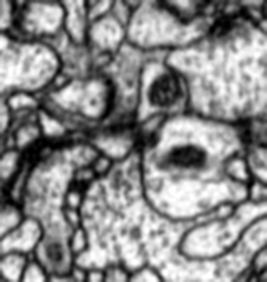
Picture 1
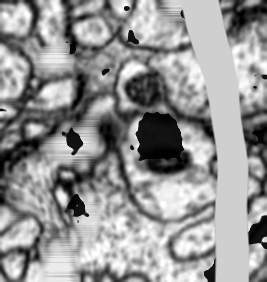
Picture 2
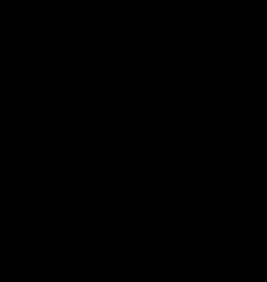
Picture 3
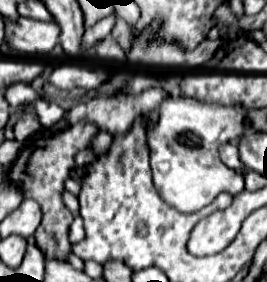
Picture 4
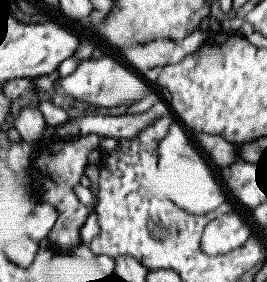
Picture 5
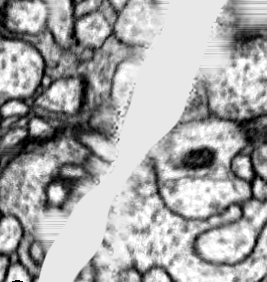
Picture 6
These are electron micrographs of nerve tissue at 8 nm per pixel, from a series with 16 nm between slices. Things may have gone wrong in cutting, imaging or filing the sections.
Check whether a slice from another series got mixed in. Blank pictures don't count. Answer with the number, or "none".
none

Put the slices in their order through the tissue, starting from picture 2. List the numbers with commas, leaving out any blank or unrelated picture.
2, 6, 1, 4, 5

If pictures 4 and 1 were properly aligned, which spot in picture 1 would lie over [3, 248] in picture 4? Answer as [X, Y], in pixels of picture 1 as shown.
[3, 263]

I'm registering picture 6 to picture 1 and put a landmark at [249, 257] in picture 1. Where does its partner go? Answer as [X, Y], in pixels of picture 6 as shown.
[266, 263]

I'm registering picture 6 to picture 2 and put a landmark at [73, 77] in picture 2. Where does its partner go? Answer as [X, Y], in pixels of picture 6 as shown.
[75, 81]

